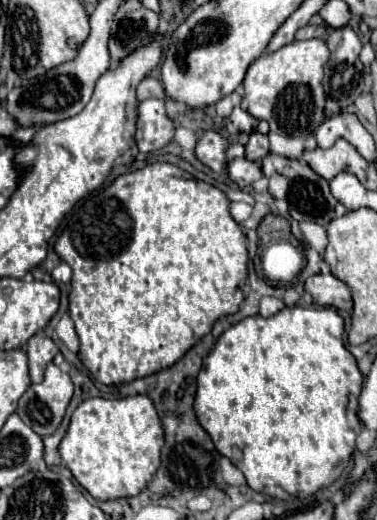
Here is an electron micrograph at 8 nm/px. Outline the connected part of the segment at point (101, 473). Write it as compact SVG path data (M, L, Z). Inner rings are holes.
M147 395L125 399L91 397L77 405L59 455L73 477L99 501L139 495L159 467L163 427L153 401Z

